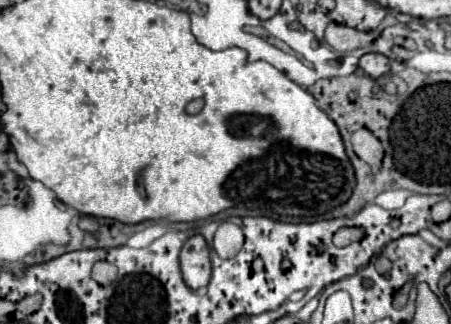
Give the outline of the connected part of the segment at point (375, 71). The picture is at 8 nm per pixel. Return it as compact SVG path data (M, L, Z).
M366 53L366 55L362 55L358 67L360 67L368 77L372 77L372 79L382 77L382 75L386 75L386 73L390 71L388 59L386 59L384 55L378 55L378 53Z

